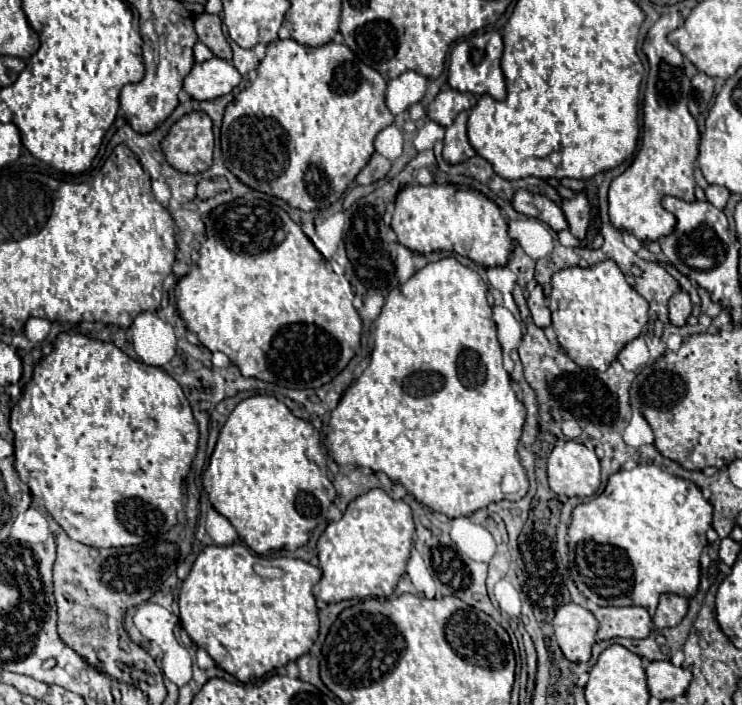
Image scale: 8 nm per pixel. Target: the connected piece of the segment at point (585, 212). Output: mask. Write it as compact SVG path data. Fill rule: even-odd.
M577 192L575 198L563 200L561 210L567 218L569 232L579 240L585 238L585 232L587 232L587 226L589 226L589 202L587 202L585 194Z

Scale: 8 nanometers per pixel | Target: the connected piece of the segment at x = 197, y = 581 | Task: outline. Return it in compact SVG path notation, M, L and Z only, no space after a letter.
M231 544L231 546L205 546L201 552L199 552L199 556L197 556L197 560L195 560L195 564L193 564L193 568L191 568L191 572L189 572L189 576L187 576L187 580L183 580L183 584L181 584L181 592L179 592L179 620L181 620L181 626L187 630L187 634L191 636L191 640L199 646L199 648L203 648L203 650L207 650L209 652L209 656L215 660L215 664L217 666L221 666L225 672L229 672L231 676L235 676L239 682L243 682L243 684L255 684L255 682L259 682L259 680L263 680L263 676L267 674L267 672L271 672L271 670L275 670L275 668L279 668L279 666L285 666L289 660L297 660L299 656L303 656L303 654L307 654L309 652L309 648L313 646L313 642L317 640L317 634L319 634L319 618L317 618L317 606L315 606L315 598L313 598L313 592L311 592L311 588L319 582L319 578L321 578L321 570L317 568L317 566L311 566L311 564L307 564L307 562L303 562L303 560L299 560L299 558L292 558L288 556L278 556L283 558L272 558L275 560L280 560L280 565L283 564L282 568L277 568L277 564L271 561L267 561L267 558L260 557L269 557L269 556L259 556L252 552L247 546L243 546L243 544Z

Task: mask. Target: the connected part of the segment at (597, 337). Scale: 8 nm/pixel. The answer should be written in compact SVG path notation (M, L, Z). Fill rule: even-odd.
M613 260L589 268L563 268L551 278L553 290L549 308L557 340L567 356L581 368L607 370L621 348L641 336L649 320L647 300L627 284L623 272Z

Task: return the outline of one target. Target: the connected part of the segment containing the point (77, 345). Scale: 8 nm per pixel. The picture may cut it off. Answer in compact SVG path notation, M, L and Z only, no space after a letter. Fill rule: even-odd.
M59 334L53 346L53 352L45 356L33 370L33 380L29 382L23 398L11 412L11 430L15 434L15 470L23 484L29 486L33 496L41 496L43 506L53 516L53 520L65 530L65 534L81 544L93 548L121 548L121 546L135 546L149 538L161 536L177 524L177 514L187 504L183 494L183 480L189 474L191 462L197 454L199 446L199 428L191 414L189 402L175 378L171 378L165 370L157 366L147 366L123 354L115 344L101 342L87 334Z

